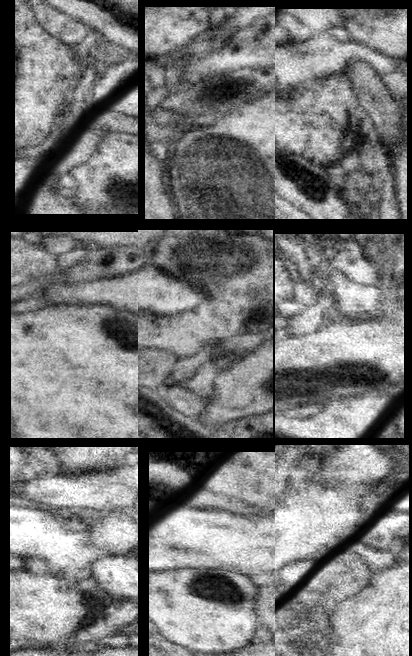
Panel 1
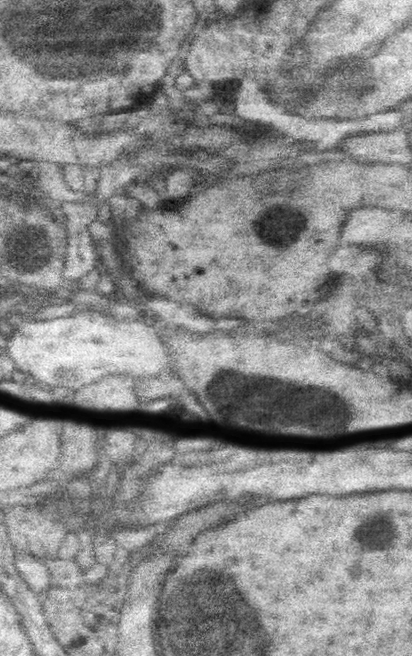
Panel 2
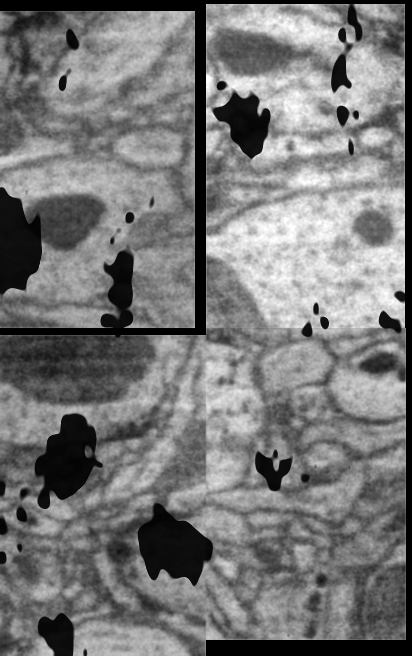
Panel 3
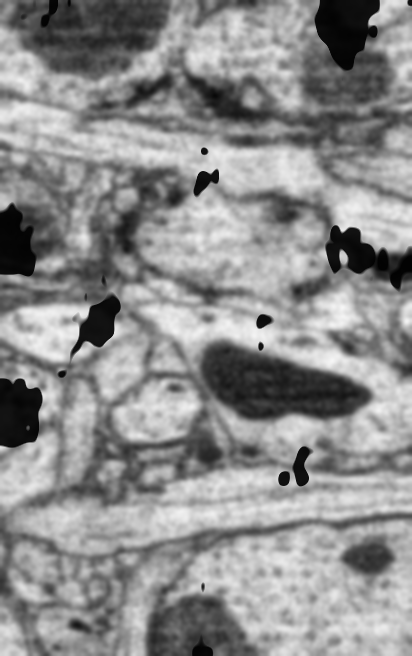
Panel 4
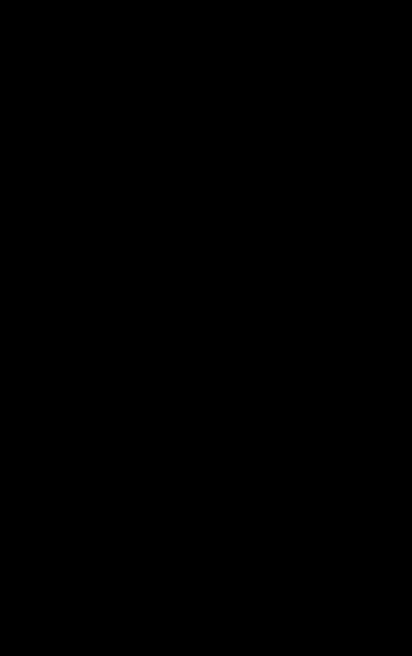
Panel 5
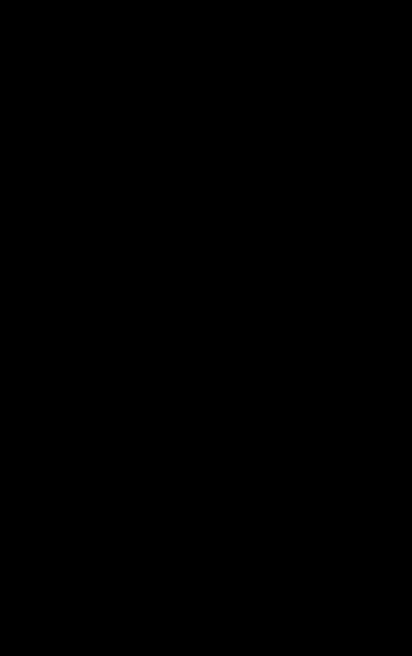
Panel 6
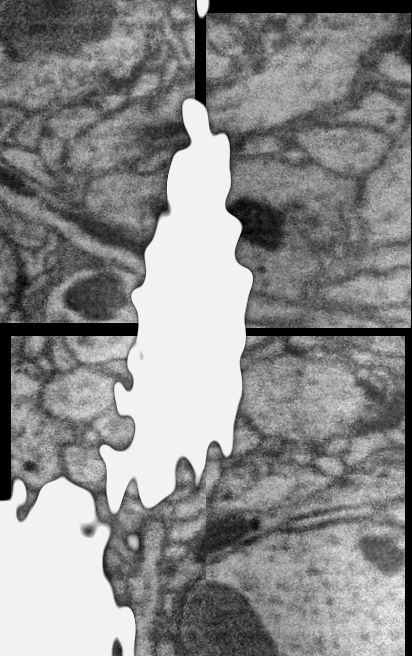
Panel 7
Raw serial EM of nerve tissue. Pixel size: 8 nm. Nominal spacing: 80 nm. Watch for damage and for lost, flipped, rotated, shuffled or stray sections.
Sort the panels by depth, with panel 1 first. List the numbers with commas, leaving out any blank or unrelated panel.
1, 7, 3, 2, 4

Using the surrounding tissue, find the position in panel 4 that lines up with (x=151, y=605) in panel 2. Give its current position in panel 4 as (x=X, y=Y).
(x=150, y=619)

